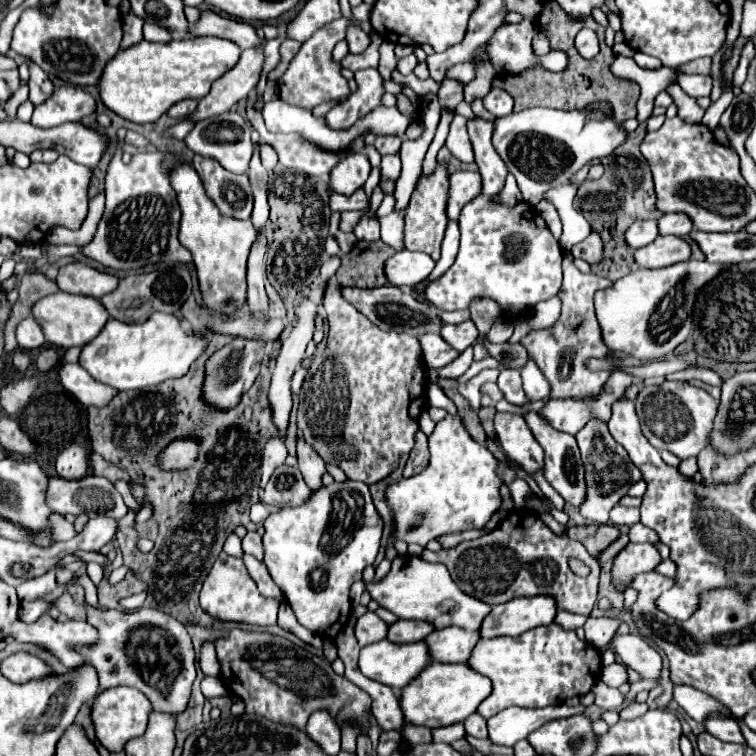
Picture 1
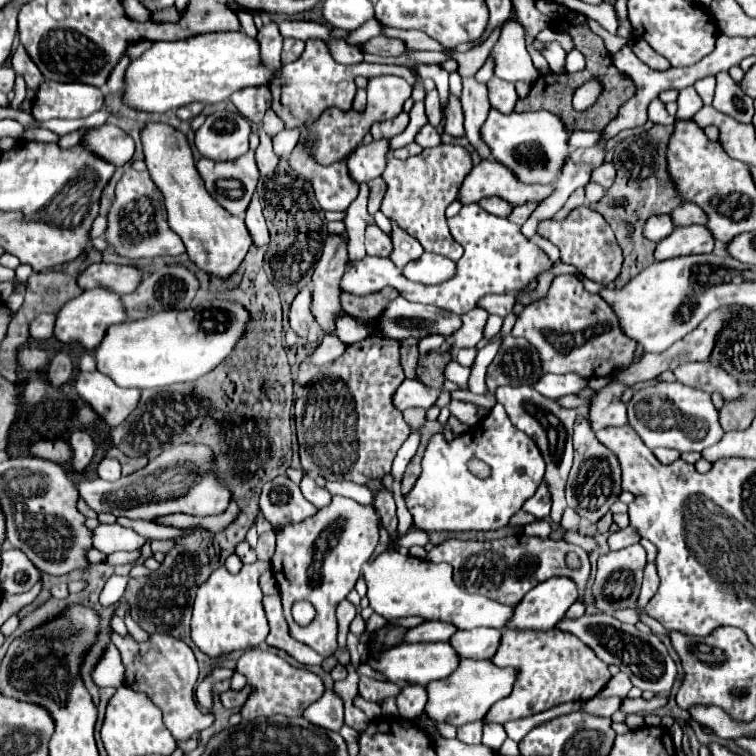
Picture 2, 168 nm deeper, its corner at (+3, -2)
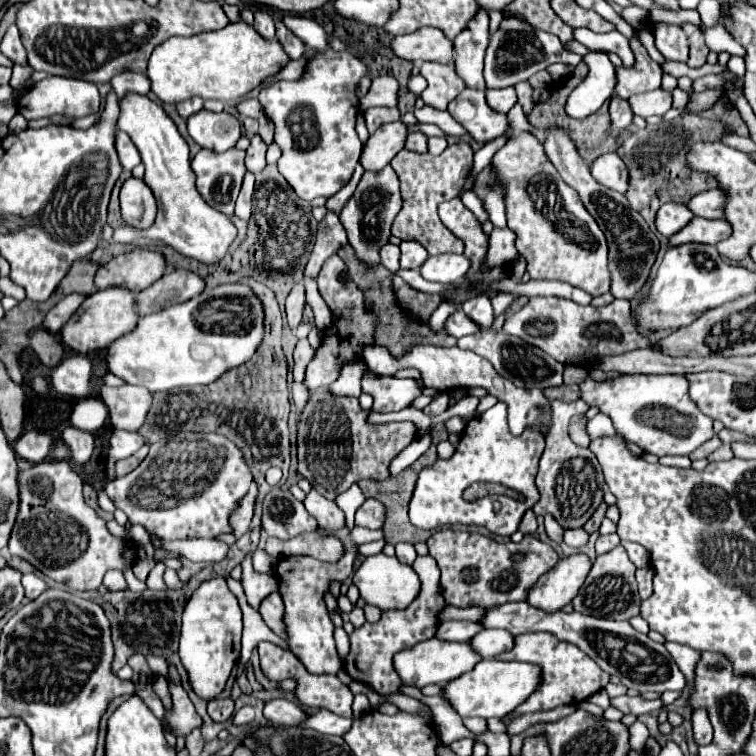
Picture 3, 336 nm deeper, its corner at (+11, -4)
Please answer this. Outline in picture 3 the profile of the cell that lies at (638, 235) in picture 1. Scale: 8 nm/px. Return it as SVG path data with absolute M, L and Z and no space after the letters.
M665 203L661 205L661 209L657 211L657 231L665 237L671 237L673 233L681 231L689 219L693 219L693 213L689 213L687 203Z

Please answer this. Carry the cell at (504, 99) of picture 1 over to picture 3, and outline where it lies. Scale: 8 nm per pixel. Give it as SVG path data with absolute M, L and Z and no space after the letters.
M505 87L505 89L487 89L487 101L489 105L499 111L499 113L507 113L515 103L517 103L517 95L513 87Z

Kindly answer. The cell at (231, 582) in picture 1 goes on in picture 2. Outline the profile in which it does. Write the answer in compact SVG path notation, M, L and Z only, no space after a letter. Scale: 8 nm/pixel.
M255 561L243 565L237 575L229 573L225 567L213 571L213 575L197 589L193 603L193 621L191 621L191 639L207 655L217 657L233 649L251 649L265 641L269 625L263 609L263 593L259 587L259 575L269 563Z

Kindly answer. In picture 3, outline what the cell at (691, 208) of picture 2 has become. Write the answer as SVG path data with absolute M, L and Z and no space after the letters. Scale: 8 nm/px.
M711 189L711 191L699 193L687 205L697 217L721 219L725 213L725 193L721 193L721 189Z

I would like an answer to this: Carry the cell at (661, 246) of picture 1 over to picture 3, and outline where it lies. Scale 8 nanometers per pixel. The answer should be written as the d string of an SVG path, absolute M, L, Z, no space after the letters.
M695 217L693 221L689 221L689 225L685 225L679 233L675 233L671 237L671 245L693 243L693 241L715 245L715 243L723 241L725 237L729 237L731 233L733 233L733 229L729 227L729 221L725 221L725 219Z

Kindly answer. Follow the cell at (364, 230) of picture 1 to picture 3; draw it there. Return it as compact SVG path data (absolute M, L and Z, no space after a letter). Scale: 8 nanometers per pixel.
M387 243L383 249L381 249L381 263L389 269L389 271L399 271L399 257L401 257L401 251L397 245L391 245Z

